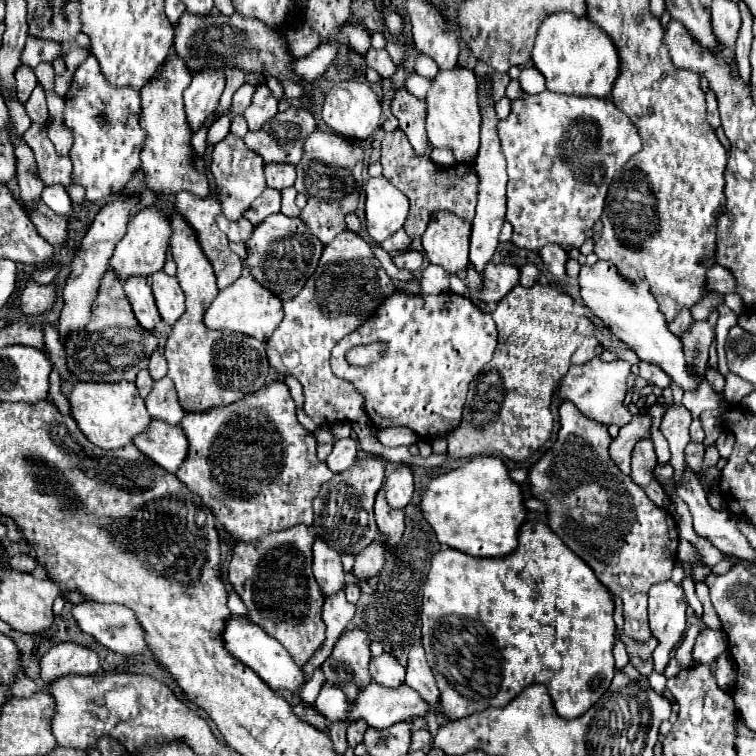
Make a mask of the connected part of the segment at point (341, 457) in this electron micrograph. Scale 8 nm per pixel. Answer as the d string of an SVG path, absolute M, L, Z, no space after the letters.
M347 437L347 439L339 439L333 445L333 451L325 461L333 473L341 473L349 469L355 463L355 459L357 459L357 441L353 437Z

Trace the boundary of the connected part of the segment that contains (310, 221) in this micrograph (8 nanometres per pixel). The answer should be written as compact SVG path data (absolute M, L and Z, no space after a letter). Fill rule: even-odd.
M315 129L303 143L303 157L295 165L297 193L307 197L307 205L301 211L299 219L309 225L311 233L319 237L321 243L333 241L345 229L345 215L353 213L359 203L359 189L363 185L363 149L337 137L335 133L327 133ZM321 209L327 213L325 223L321 223Z

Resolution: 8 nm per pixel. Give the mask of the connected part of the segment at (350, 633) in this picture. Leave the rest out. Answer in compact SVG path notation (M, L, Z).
M347 629L329 659L321 665L327 683L345 689L349 697L357 697L357 693L371 683L369 673L369 641L367 633L361 629Z

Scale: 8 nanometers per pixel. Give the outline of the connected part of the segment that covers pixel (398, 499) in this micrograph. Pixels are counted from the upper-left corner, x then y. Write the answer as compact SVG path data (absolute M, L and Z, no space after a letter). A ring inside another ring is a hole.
M401 465L385 479L383 493L391 509L405 509L405 505L411 501L415 487L413 487L413 473L407 465Z

